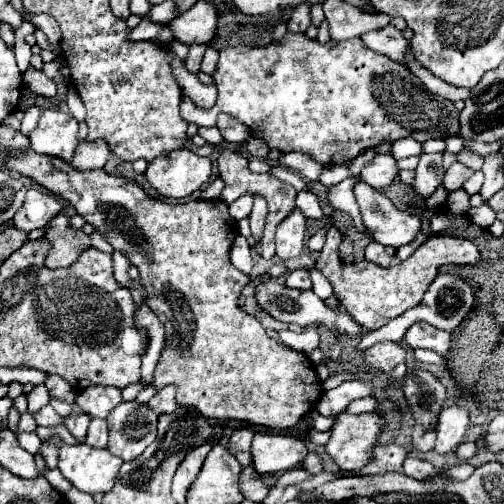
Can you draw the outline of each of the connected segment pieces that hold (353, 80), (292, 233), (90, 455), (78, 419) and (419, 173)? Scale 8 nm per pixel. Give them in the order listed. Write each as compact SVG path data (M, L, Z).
M287 32L283 36L281 42L271 42L269 46L227 46L221 50L215 74L213 74L215 86L219 90L219 98L215 102L215 106L211 110L202 110L197 108L189 97L183 97L180 104L181 116L189 122L189 124L197 124L197 126L215 126L215 118L217 114L225 112L237 120L241 120L255 138L261 138L263 142L267 142L269 148L277 148L281 152L301 152L307 154L311 160L315 160L321 166L341 166L349 160L353 160L355 156L359 156L361 152L365 152L367 148L373 148L375 144L381 144L381 140L397 140L397 138L405 138L411 136L417 142L425 142L429 138L445 138L451 134L459 134L459 110L453 106L453 102L429 92L425 88L425 84L409 70L409 68L401 68L401 64L393 64L393 60L389 60L387 56L381 56L379 52L373 52L371 48L365 48L365 44L361 42L361 38L351 38L351 40L329 40L327 44L321 44L317 38L307 38L305 34L293 34Z
M295 208L279 226L277 226L277 258L289 260L297 258L305 244L305 232L307 232L307 218L301 212L301 208Z
M51 436L45 442L53 442L59 448L59 470L77 490L105 494L113 488L123 464L119 456L113 456L107 448L97 450L87 444L69 446L57 436Z
M73 412L73 414L69 414L69 416L65 418L65 426L69 428L69 432L71 432L77 440L85 440L89 420L91 420L89 414L77 414L77 412Z
M423 154L415 168L415 194L417 198L429 196L443 180L443 154Z

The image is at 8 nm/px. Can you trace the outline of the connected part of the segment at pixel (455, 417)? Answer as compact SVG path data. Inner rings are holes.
M451 404L441 410L437 422L437 442L435 452L447 454L461 444L461 438L469 426L469 410L457 404Z

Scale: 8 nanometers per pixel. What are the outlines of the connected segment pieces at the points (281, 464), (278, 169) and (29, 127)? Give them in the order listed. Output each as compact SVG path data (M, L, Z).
M255 434L253 468L257 472L283 472L299 466L307 456L307 446L297 436L287 434Z
M273 166L273 168L269 170L269 176L277 178L277 180L281 180L281 182L285 182L285 184L291 184L295 190L309 190L307 184L301 180L301 176L299 176L297 172L291 172L291 170L283 168L283 166Z
M37 106L27 108L25 118L23 118L23 122L21 122L21 132L23 132L25 136L29 136L29 134L33 132L33 128L39 124L39 118L41 118L41 110L39 110Z

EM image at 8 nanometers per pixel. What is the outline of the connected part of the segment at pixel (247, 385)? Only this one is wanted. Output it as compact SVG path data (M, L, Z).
M33 150L23 154L9 152L5 156L5 166L67 200L77 214L93 224L115 250L127 254L129 262L141 270L147 302L165 326L165 348L155 368L153 384L157 388L175 384L179 406L195 408L207 418L223 422L241 420L267 428L291 428L301 420L303 414L315 408L321 396L321 384L317 380L313 362L303 352L281 346L263 330L255 316L245 314L237 306L237 298L251 278L239 272L229 260L231 244L237 236L237 222L231 220L223 200L167 204L151 198L135 180L111 176L101 168L81 172L61 158L37 154Z

